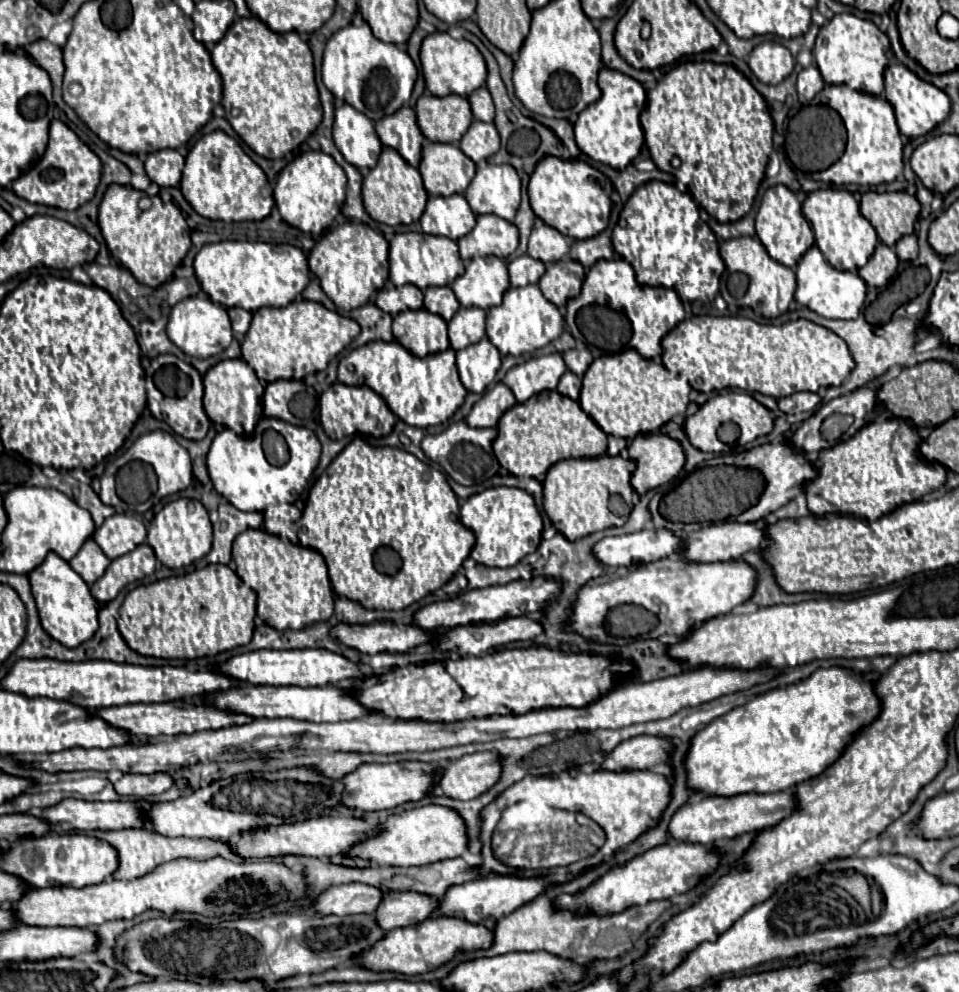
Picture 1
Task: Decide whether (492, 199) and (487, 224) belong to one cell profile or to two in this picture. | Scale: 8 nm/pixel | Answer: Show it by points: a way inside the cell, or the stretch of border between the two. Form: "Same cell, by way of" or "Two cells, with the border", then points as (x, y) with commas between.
Two cells, with the border (476, 215), (495, 214), (495, 216), (499, 216), (499, 218), (503, 218), (503, 220), (508, 220), (509, 222), (512, 222)

